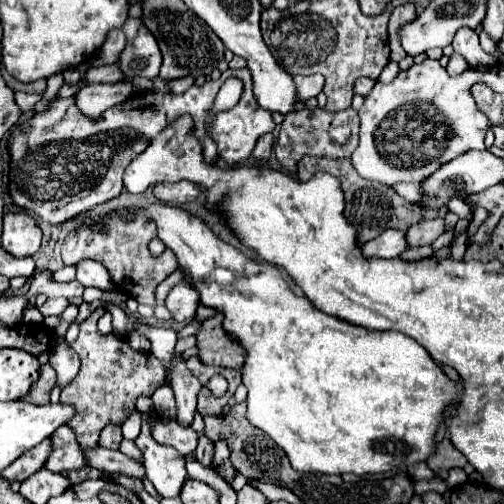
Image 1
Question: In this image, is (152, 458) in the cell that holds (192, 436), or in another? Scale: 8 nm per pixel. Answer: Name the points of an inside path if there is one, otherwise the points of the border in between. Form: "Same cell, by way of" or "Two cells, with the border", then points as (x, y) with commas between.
Two cells, with the border (155, 416), (154, 424), (151, 428), (153, 438), (159, 444), (173, 447), (175, 450), (177, 450), (177, 452), (180, 452), (182, 455), (184, 455)

